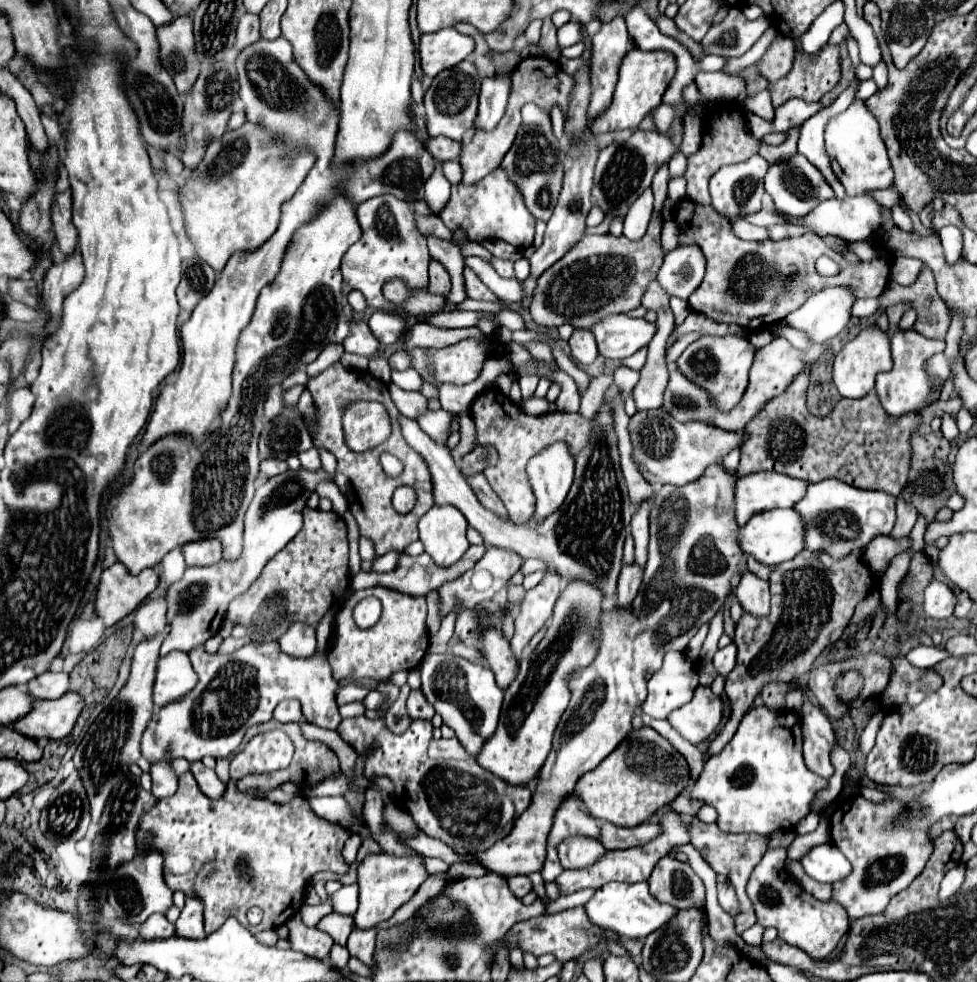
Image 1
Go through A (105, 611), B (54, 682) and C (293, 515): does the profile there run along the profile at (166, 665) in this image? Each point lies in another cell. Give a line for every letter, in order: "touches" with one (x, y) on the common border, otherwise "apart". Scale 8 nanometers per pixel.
A: apart
B: apart
C: touches (174, 650)

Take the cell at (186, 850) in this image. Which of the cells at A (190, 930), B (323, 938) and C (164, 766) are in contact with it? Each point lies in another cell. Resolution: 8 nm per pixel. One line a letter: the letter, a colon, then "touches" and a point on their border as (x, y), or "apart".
A: touches (203, 910)
B: touches (290, 918)
C: touches (174, 792)

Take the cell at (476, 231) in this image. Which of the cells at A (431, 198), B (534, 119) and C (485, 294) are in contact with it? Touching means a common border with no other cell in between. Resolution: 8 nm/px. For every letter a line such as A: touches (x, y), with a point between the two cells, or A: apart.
A: touches (445, 203)
B: touches (519, 190)
C: apart

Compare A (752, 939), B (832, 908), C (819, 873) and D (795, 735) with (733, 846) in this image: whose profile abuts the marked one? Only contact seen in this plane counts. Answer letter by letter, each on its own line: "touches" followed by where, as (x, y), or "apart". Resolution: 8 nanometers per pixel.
A: touches (749, 927)
B: touches (747, 883)
C: apart
D: touches (740, 832)

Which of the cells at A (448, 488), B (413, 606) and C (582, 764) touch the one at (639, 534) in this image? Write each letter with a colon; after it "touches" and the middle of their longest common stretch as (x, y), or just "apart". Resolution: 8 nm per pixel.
A: touches (631, 519)
B: apart
C: touches (648, 536)

